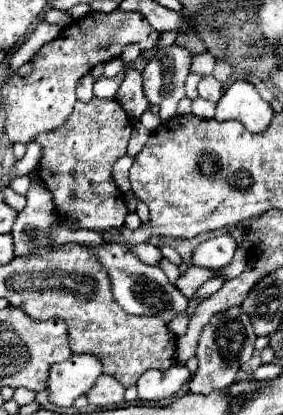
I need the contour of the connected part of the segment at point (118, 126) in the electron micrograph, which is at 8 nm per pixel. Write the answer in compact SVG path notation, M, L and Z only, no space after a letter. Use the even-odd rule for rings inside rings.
M92 98L90 102L76 102L74 112L70 118L64 122L64 126L58 126L56 130L44 132L36 136L36 142L42 146L44 154L40 160L40 178L46 184L46 188L52 192L58 214L70 216L72 220L78 222L78 228L88 228L88 230L104 230L104 228L118 228L124 224L124 216L128 214L122 192L112 180L112 168L114 162L126 154L126 146L132 134L132 122L128 114L122 110L122 106L116 100L102 100L102 98Z

